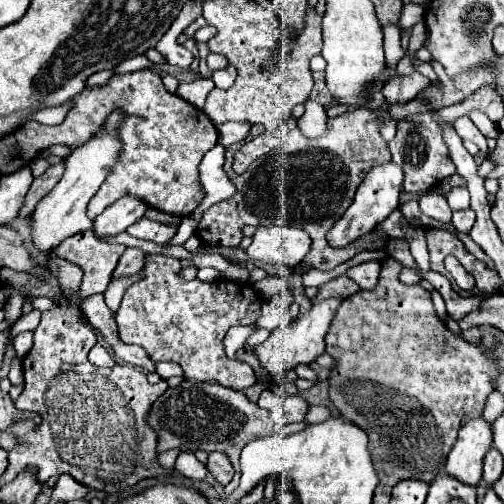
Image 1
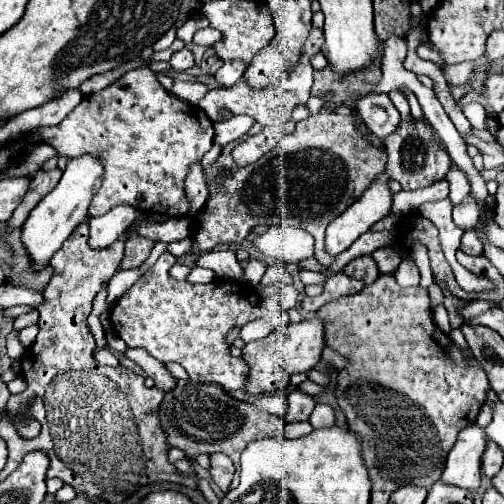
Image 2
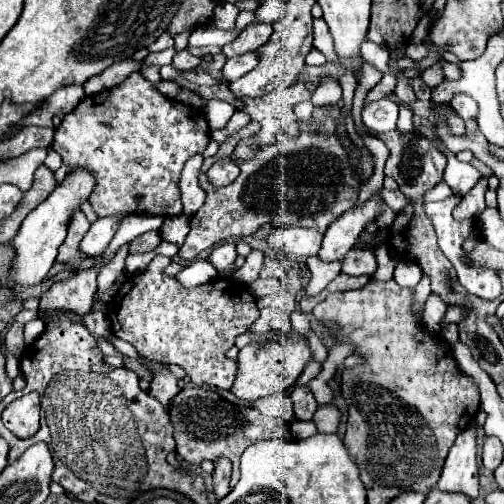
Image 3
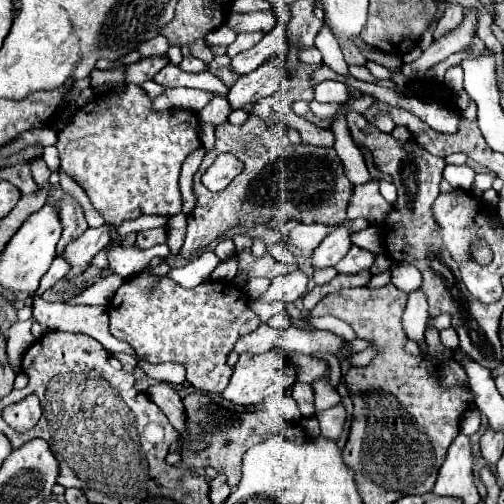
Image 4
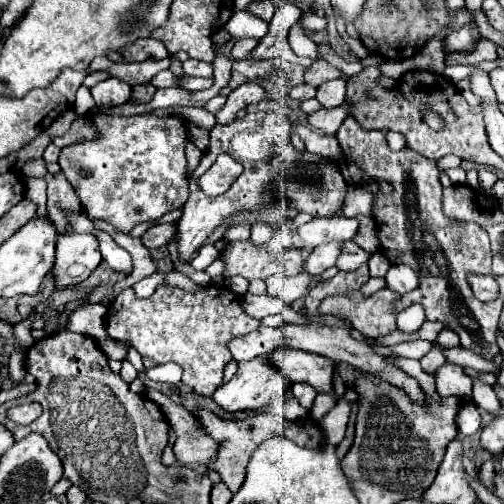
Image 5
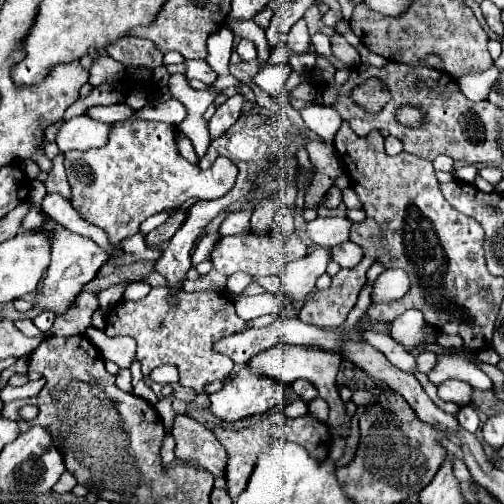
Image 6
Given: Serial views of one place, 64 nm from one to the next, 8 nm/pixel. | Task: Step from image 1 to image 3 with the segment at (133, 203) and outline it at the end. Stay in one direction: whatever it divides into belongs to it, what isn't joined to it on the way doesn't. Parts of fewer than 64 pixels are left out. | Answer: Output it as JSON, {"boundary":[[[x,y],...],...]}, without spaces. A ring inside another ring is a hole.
{"boundary":[[[116,216],[100,218],[98,222],[94,222],[78,246],[80,254],[82,256],[102,254],[106,250],[106,246],[110,244],[110,240],[118,228],[118,222],[120,222],[120,218],[116,218]]]}

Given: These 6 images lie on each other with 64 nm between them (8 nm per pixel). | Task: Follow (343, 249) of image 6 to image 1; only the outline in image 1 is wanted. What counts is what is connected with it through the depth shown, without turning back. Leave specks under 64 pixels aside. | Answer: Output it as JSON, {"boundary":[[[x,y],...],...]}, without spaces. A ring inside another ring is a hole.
{"boundary":[[[376,260],[362,262],[362,264],[350,266],[346,270],[346,276],[352,278],[362,290],[372,290],[378,282],[378,274],[380,274],[380,262],[376,262]]]}

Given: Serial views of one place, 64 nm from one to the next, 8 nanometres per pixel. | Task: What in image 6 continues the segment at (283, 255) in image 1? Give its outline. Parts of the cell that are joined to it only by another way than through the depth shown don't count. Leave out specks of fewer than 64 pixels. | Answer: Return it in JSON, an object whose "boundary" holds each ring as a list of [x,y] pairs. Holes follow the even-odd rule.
{"boundary":[[[318,216],[308,224],[308,238],[314,244],[332,248],[336,244],[342,244],[348,240],[348,230],[350,230],[350,220],[344,216]]]}

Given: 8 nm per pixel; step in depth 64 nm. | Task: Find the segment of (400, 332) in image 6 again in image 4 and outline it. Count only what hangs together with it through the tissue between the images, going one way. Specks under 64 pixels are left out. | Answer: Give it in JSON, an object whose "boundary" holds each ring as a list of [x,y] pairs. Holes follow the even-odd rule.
{"boundary":[[[420,290],[412,292],[402,314],[402,326],[408,332],[410,340],[424,340],[424,330],[428,322],[428,304]]]}

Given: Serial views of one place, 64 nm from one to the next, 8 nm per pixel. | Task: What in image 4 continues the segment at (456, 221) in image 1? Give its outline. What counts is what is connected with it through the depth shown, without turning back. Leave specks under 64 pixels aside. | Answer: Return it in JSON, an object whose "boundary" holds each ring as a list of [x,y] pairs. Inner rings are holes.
{"boundary":[[[476,174],[476,190],[474,190],[474,194],[476,194],[476,198],[480,198],[482,196],[482,192],[486,190],[486,188],[492,188],[492,180],[494,180],[494,176],[492,174]]]}

